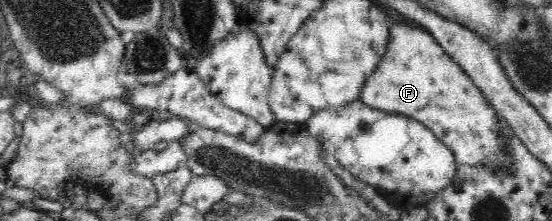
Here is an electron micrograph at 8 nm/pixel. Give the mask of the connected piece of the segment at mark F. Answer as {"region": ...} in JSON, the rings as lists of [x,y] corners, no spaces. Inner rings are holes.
{"region":[[[389,23],[387,50],[373,74],[365,80],[361,88],[360,100],[367,106],[387,113],[406,114],[425,125],[433,134],[453,151],[458,166],[493,167],[509,169],[512,159],[507,151],[509,135],[499,125],[498,112],[492,107],[479,87],[473,84],[468,74],[443,50],[430,32],[415,24]]]}

